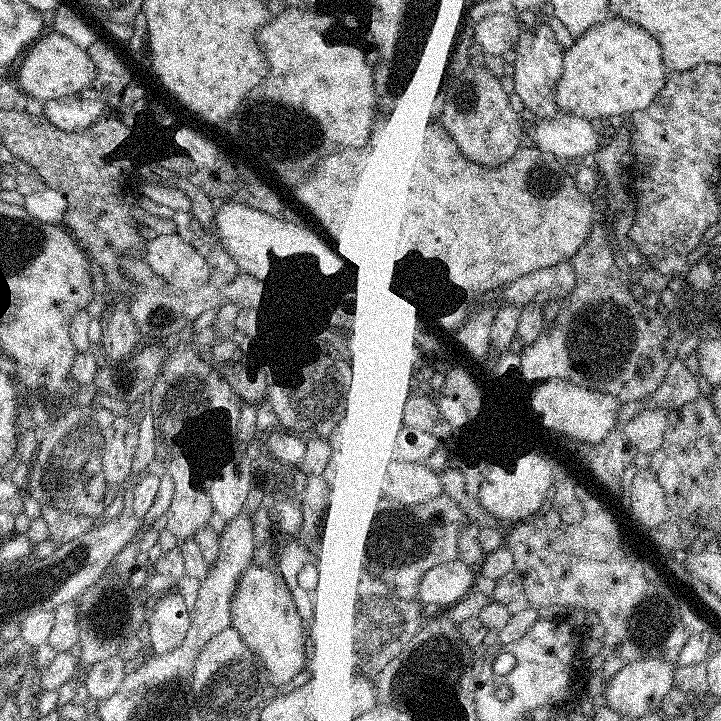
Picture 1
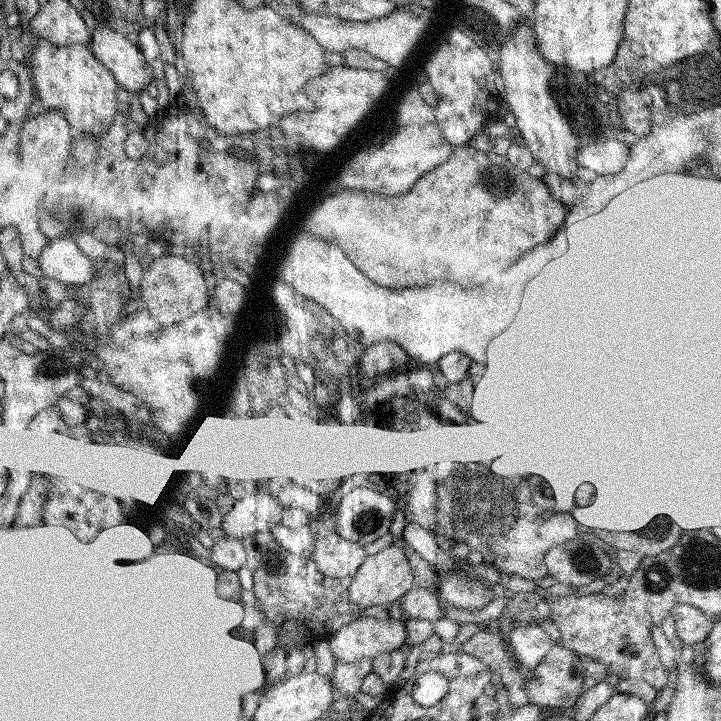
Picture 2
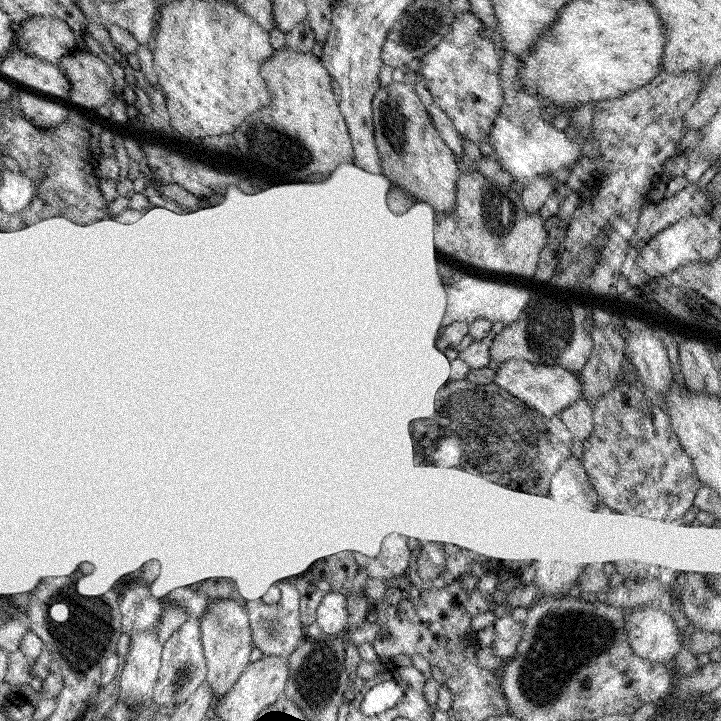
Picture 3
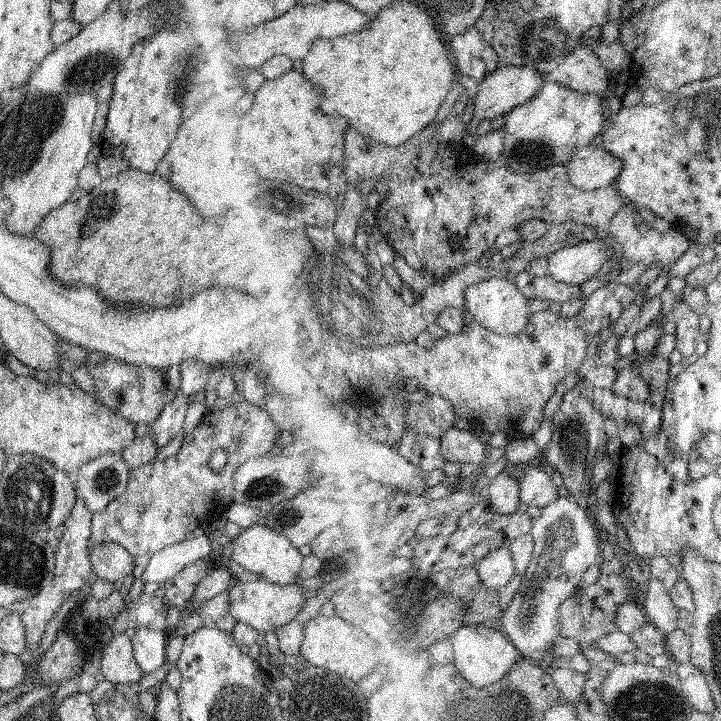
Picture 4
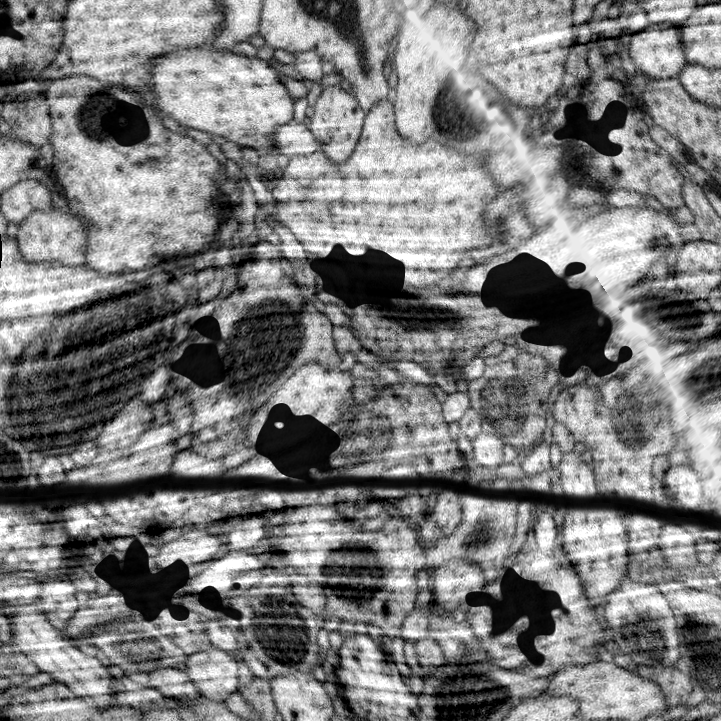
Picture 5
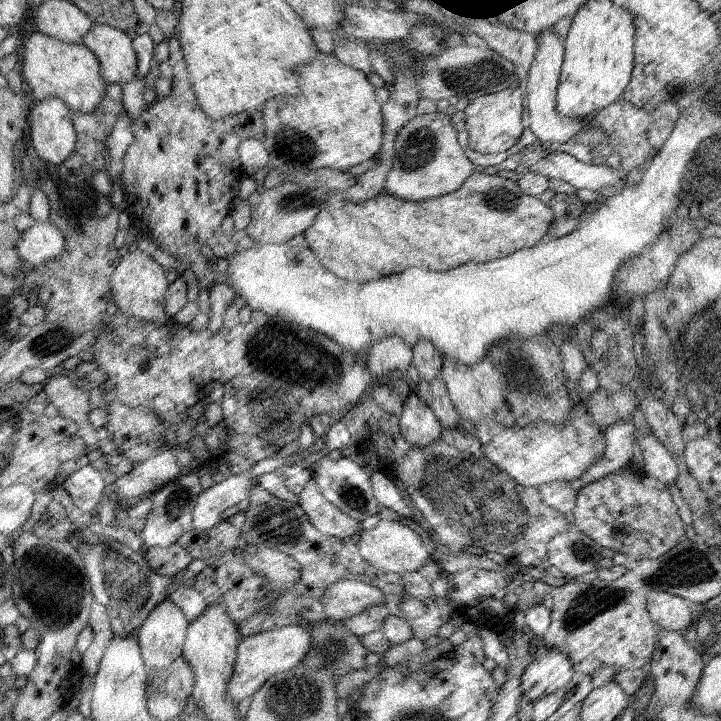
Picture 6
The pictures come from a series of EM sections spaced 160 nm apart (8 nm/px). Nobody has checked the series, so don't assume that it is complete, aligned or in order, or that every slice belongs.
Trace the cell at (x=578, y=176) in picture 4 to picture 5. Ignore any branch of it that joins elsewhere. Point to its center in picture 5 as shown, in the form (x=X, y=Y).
(x=706, y=87)

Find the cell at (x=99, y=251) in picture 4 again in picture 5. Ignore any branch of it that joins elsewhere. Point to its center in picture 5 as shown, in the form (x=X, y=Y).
(x=390, y=209)

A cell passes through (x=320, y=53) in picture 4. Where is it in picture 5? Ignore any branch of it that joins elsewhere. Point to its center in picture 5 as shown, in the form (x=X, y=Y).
(x=522, y=34)

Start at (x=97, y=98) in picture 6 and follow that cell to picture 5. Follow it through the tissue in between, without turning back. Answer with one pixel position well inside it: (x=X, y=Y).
(x=715, y=36)

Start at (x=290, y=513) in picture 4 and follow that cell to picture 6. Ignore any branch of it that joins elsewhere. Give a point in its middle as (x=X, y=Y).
(x=324, y=515)

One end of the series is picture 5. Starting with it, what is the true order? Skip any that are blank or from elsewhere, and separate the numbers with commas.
5, 1, 3, 6, 2, 4

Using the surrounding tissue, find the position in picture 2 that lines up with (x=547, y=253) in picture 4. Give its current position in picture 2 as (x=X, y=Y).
(x=115, y=248)

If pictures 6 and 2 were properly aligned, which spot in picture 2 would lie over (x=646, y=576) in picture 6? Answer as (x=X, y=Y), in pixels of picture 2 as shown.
(x=660, y=580)

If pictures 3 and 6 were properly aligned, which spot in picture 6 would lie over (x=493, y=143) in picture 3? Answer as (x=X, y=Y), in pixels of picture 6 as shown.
(x=507, y=155)

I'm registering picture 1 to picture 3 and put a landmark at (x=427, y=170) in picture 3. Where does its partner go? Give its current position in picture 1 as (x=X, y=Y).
(x=484, y=146)

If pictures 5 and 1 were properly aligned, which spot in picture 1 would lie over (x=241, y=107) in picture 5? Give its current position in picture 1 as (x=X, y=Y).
(x=584, y=92)

